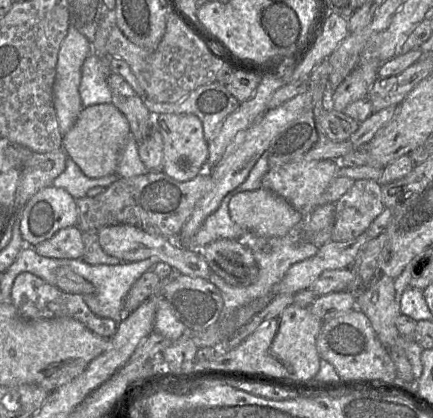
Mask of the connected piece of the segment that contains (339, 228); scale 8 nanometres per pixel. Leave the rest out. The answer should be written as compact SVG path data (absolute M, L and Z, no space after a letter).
M355 180L351 188L335 203L335 224L331 239L341 242L358 237L367 230L384 208L381 185L377 181Z

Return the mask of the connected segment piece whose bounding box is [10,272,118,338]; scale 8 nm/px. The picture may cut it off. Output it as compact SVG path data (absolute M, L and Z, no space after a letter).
M22 272L15 278L10 301L18 310L20 316L26 320L70 317L82 323L95 334L105 338L111 338L115 334L118 325L116 321L110 318L103 318L93 313L85 303L82 295L63 292L55 285L49 284L28 272Z

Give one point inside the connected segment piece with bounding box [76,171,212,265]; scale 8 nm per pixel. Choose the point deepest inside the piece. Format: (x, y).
(154, 202)

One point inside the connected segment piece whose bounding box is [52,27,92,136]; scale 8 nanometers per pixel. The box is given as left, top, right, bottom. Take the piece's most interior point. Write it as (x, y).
(75, 48)

